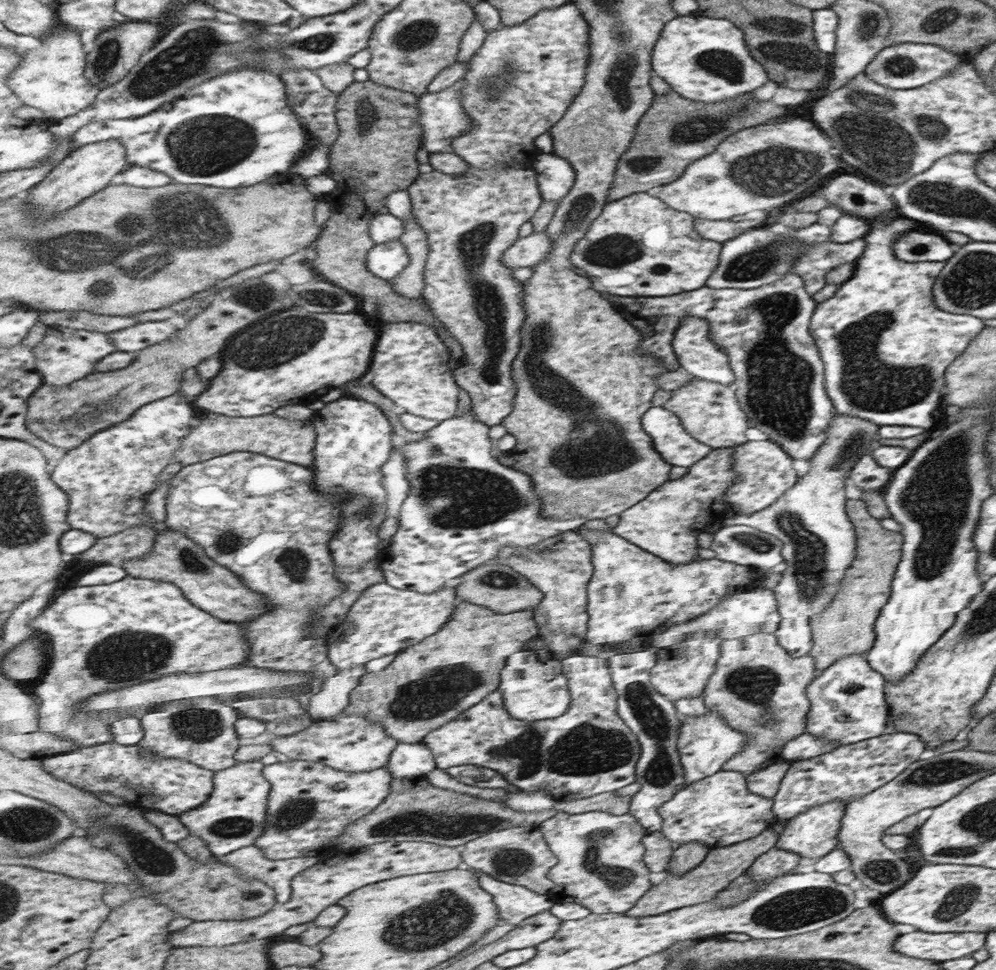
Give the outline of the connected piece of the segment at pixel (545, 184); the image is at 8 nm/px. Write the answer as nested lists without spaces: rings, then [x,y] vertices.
[[[539,152],[531,165],[536,171],[536,182],[539,184],[539,191],[543,201],[559,202],[560,198],[565,196],[565,193],[574,183],[573,167],[564,158],[557,156],[555,153]]]

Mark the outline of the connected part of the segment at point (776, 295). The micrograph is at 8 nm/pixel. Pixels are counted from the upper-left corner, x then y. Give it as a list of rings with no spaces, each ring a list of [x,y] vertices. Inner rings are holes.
[[[785,274],[780,281],[755,289],[701,289],[671,296],[616,297],[613,308],[627,323],[632,324],[641,334],[638,346],[640,352],[654,356],[667,370],[678,366],[672,350],[674,333],[685,317],[701,318],[707,322],[707,338],[728,358],[732,370],[734,395],[740,409],[746,414],[749,426],[767,434],[769,441],[787,451],[789,458],[809,458],[823,442],[827,434],[829,418],[834,408],[824,387],[824,363],[817,344],[813,340],[809,325],[816,303],[811,299],[799,275]]]

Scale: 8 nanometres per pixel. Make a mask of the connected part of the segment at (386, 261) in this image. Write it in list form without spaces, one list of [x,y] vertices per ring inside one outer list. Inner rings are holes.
[[[397,239],[395,242],[375,244],[367,255],[367,270],[385,282],[391,282],[397,274],[402,273],[408,263],[405,246],[401,246]]]

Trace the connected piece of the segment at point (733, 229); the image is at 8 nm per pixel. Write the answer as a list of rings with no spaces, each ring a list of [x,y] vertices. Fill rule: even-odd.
[[[763,218],[761,220],[740,220],[732,222],[730,220],[705,220],[693,219],[697,234],[701,238],[709,239],[721,244],[731,240],[738,234],[744,233],[749,228],[759,227],[764,224]]]

